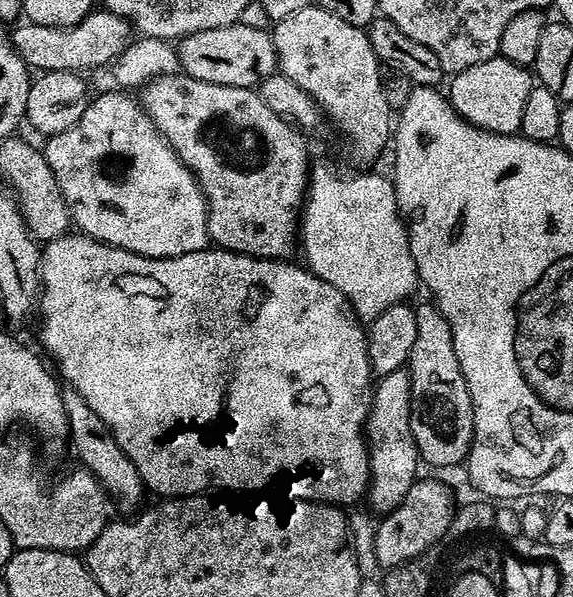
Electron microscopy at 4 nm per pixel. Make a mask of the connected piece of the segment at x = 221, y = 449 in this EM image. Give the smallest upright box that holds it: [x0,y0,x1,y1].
[38,233,374,505]

